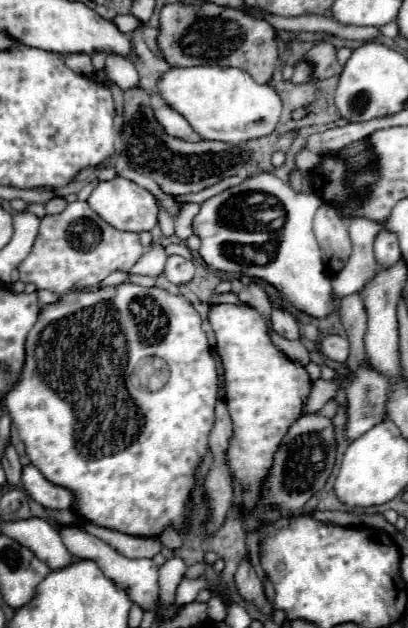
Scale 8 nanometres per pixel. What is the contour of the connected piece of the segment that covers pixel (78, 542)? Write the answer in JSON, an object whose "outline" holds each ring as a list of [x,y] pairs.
{"outline":[[[74,525],[60,527],[58,531],[60,531],[62,543],[70,551],[70,555],[74,555],[78,559],[92,559],[92,561],[96,561],[98,567],[104,571],[104,575],[108,579],[112,579],[120,589],[128,591],[130,599],[136,605],[140,605],[144,611],[146,609],[156,609],[156,611],[162,609],[160,589],[158,589],[158,567],[152,563],[152,559],[128,559],[122,553],[118,553],[114,547],[110,547],[108,543],[104,543],[102,539],[98,539],[98,537],[86,533],[80,527],[74,527]]]}

